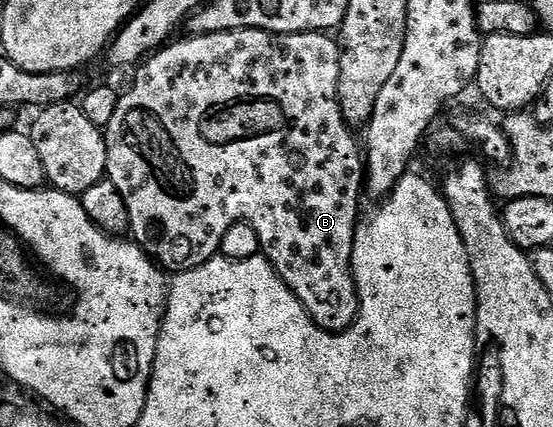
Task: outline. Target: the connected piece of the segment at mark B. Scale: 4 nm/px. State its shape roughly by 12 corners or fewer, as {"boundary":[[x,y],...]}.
{"boundary":[[326,33],[186,35],[105,126],[163,270],[237,221],[358,318],[364,153]]}

